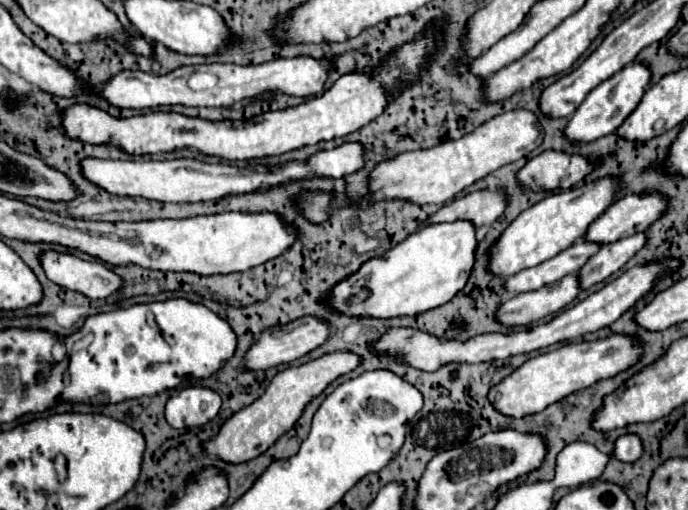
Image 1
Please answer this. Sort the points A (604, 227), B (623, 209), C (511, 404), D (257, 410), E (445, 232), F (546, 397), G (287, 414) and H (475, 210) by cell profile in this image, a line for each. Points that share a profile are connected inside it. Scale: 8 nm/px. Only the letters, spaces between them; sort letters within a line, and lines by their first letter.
A B
C F
D G
E
H

